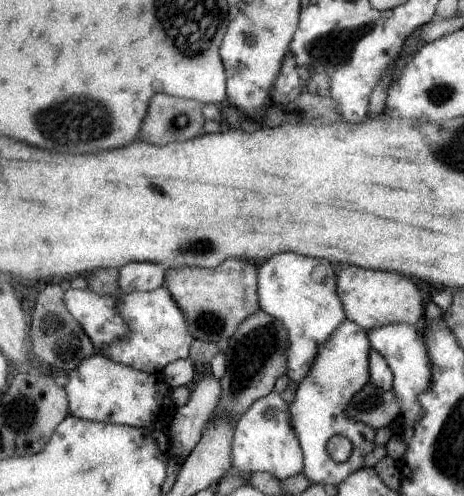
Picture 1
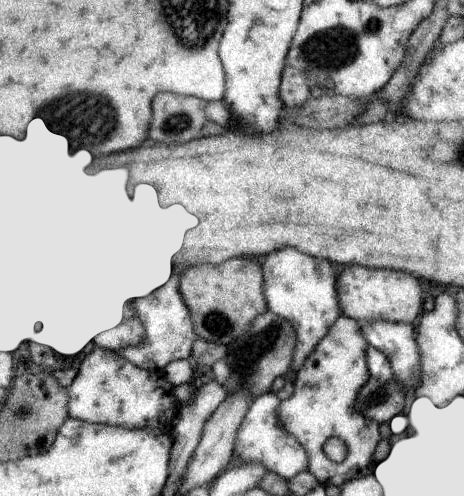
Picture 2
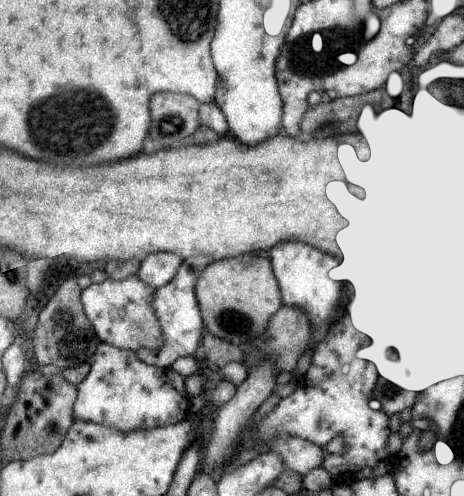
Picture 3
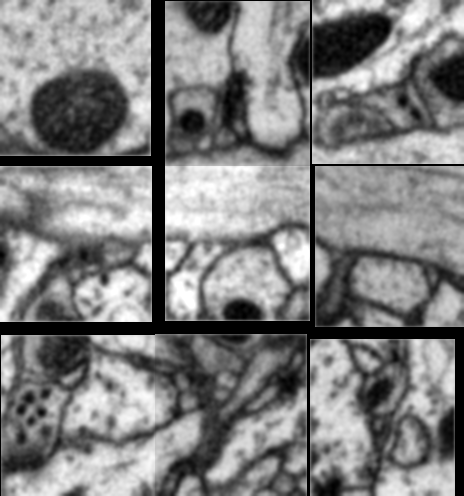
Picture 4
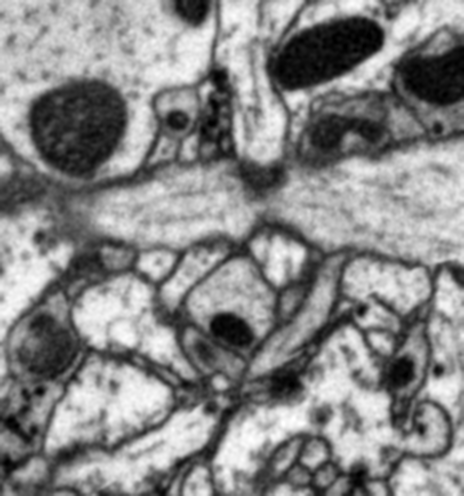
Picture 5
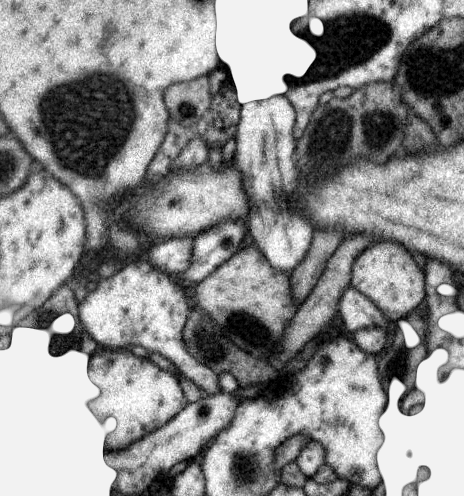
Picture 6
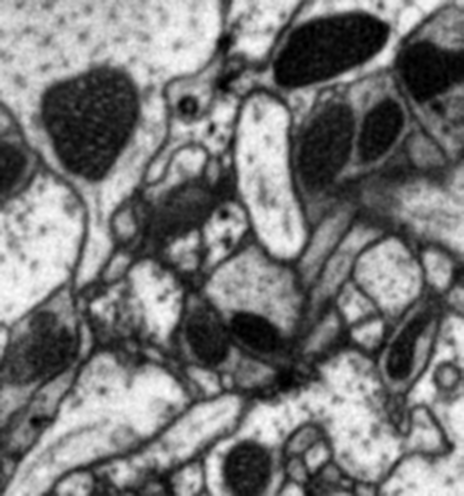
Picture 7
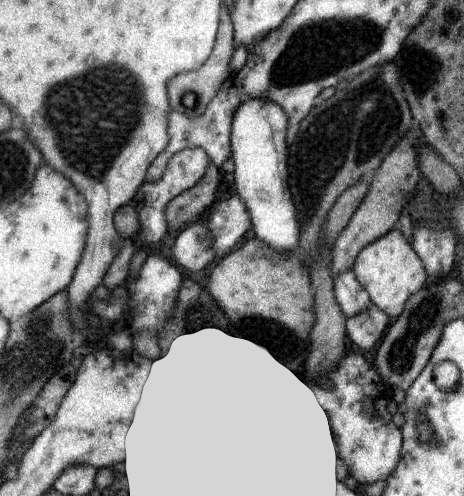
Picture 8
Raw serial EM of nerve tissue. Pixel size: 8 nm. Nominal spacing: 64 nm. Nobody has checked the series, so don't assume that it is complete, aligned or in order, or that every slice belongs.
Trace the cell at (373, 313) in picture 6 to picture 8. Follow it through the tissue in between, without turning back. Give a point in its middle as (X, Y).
(351, 295)

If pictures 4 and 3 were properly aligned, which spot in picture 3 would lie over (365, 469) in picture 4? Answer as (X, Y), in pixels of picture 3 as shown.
(383, 459)

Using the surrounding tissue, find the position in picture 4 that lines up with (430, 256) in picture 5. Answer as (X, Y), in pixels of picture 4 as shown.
(442, 248)

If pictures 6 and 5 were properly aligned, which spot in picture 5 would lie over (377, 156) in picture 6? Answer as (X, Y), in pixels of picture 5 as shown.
(370, 160)

